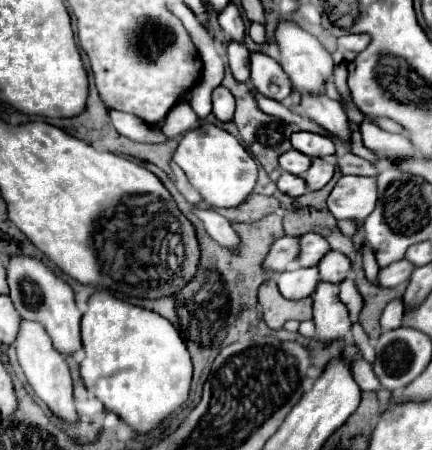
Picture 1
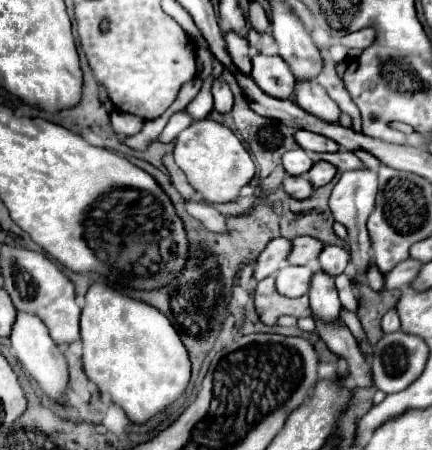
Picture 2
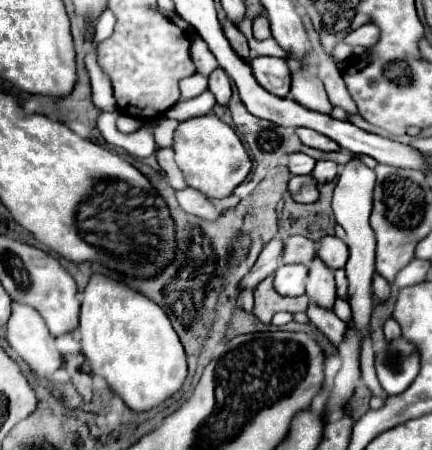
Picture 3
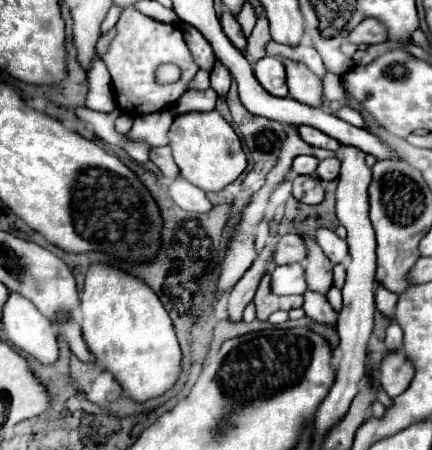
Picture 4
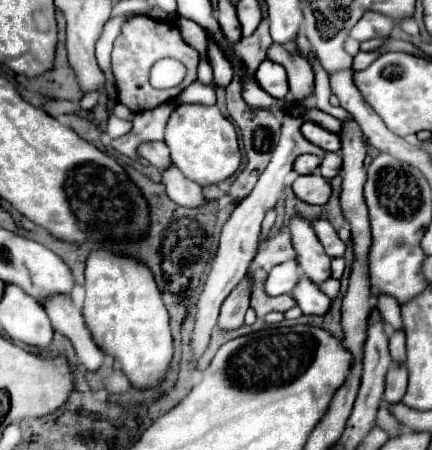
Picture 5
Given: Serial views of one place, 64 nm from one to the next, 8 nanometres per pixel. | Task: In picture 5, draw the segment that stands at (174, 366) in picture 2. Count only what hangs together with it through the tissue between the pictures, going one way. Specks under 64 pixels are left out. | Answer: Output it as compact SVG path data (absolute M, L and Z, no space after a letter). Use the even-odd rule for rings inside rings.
M98 250L86 260L84 288L86 298L82 314L96 346L120 364L120 370L136 390L158 386L170 370L174 338L152 272L136 260Z

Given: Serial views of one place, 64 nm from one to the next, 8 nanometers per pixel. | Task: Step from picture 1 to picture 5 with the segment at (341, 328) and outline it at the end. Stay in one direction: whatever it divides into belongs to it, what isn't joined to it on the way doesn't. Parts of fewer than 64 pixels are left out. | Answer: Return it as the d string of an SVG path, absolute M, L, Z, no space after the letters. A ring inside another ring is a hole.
M294 216L290 220L288 232L292 234L292 244L294 244L296 254L298 254L296 262L300 264L302 276L308 278L316 286L326 282L332 276L330 258L326 256L322 244L318 242L312 226L304 218Z

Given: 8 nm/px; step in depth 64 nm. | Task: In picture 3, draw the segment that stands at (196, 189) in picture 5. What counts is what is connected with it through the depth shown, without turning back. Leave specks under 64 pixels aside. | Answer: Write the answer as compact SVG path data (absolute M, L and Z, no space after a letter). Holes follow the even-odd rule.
M194 188L176 192L176 198L180 208L192 216L200 216L202 220L216 220L216 216L220 216L220 212L212 206L212 202Z

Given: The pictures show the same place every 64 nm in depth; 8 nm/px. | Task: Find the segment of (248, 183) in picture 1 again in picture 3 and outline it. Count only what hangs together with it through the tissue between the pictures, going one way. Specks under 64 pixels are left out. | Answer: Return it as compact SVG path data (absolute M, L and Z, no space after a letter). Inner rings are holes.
M214 114L184 120L174 134L174 152L176 164L184 172L188 186L208 198L228 198L252 170L252 160L236 132Z

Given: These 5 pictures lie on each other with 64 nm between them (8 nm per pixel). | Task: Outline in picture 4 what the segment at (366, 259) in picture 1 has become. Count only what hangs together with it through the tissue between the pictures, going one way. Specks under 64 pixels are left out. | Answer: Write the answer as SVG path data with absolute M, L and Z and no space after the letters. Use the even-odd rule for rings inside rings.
M376 284L376 308L390 316L392 318L392 312L396 308L396 302L398 302L398 296L394 292L388 292L382 284Z

